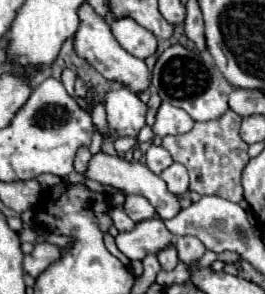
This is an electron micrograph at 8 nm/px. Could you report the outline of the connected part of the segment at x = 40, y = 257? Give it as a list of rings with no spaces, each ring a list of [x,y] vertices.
[[[48,242],[36,244],[32,254],[24,256],[24,272],[28,272],[32,278],[36,278],[40,272],[44,272],[58,258],[60,258],[60,248],[48,244]]]

